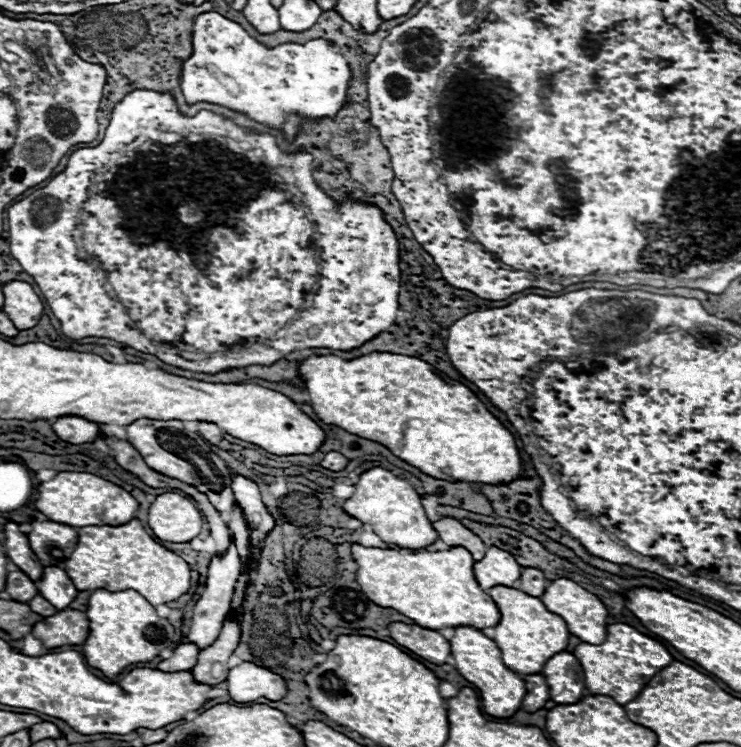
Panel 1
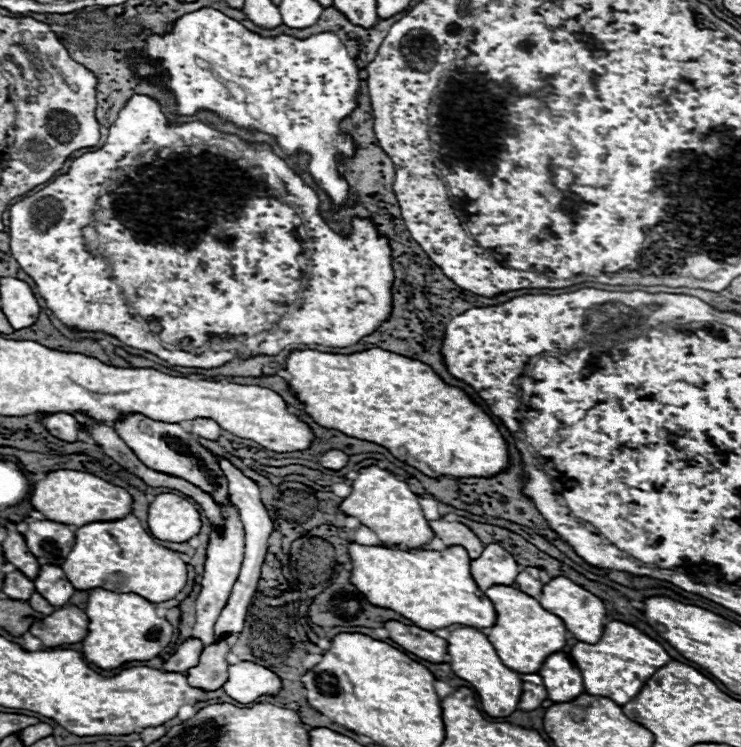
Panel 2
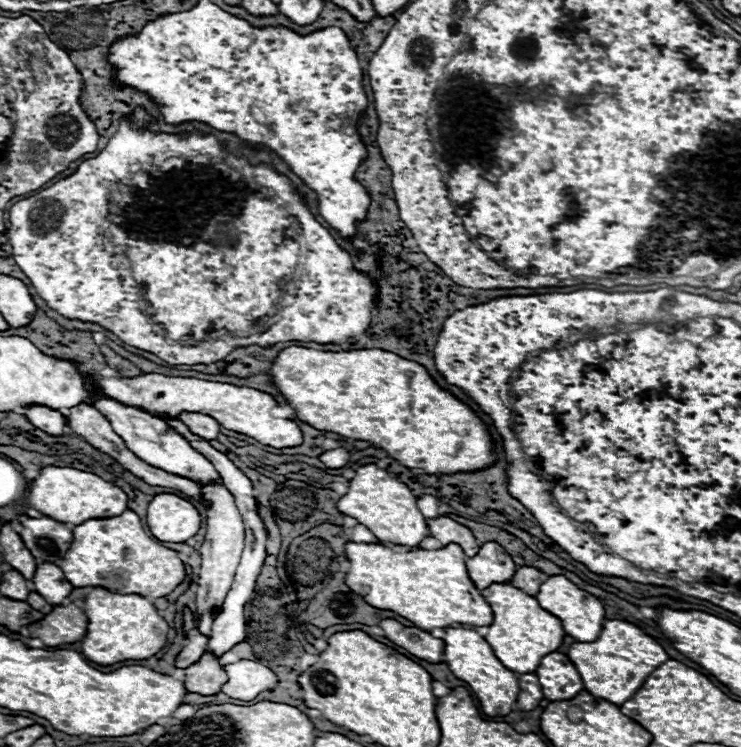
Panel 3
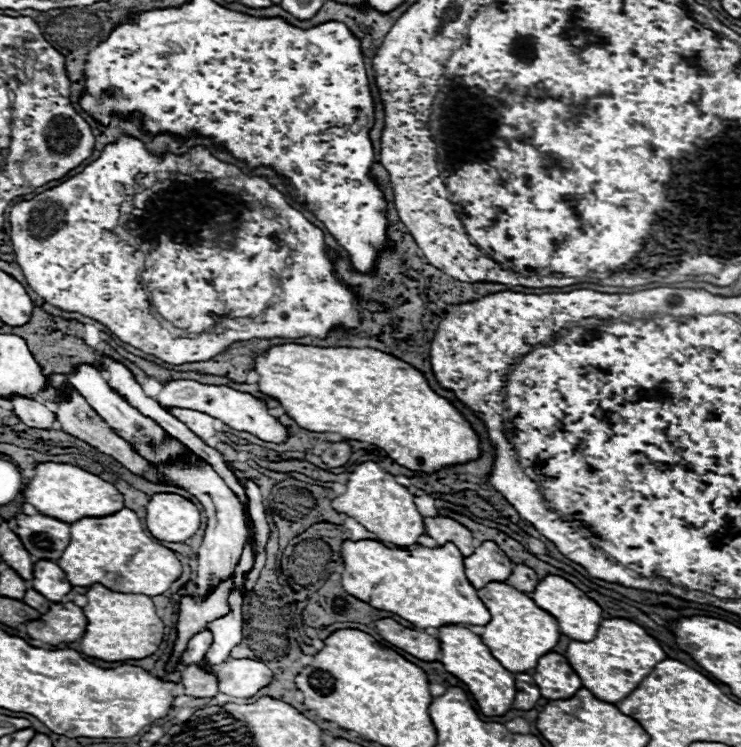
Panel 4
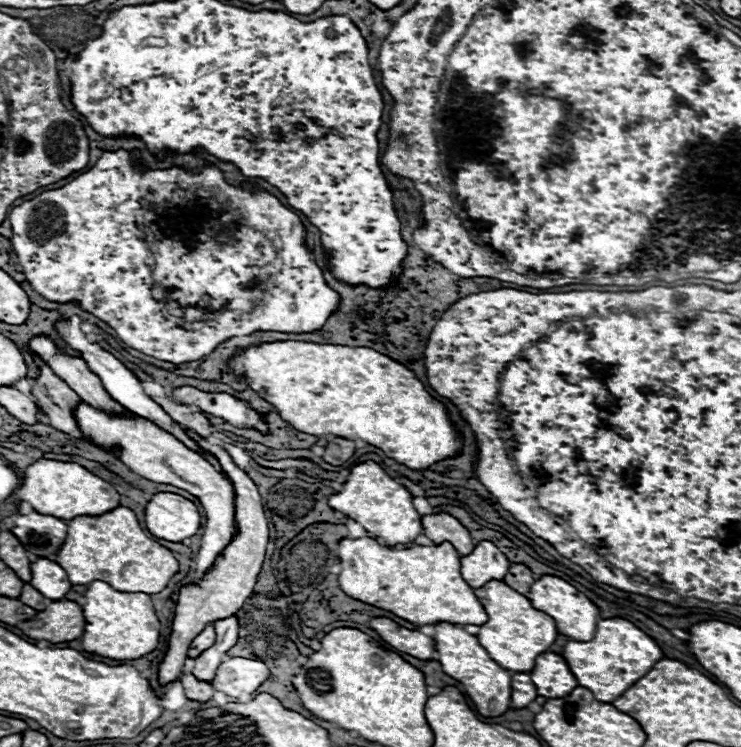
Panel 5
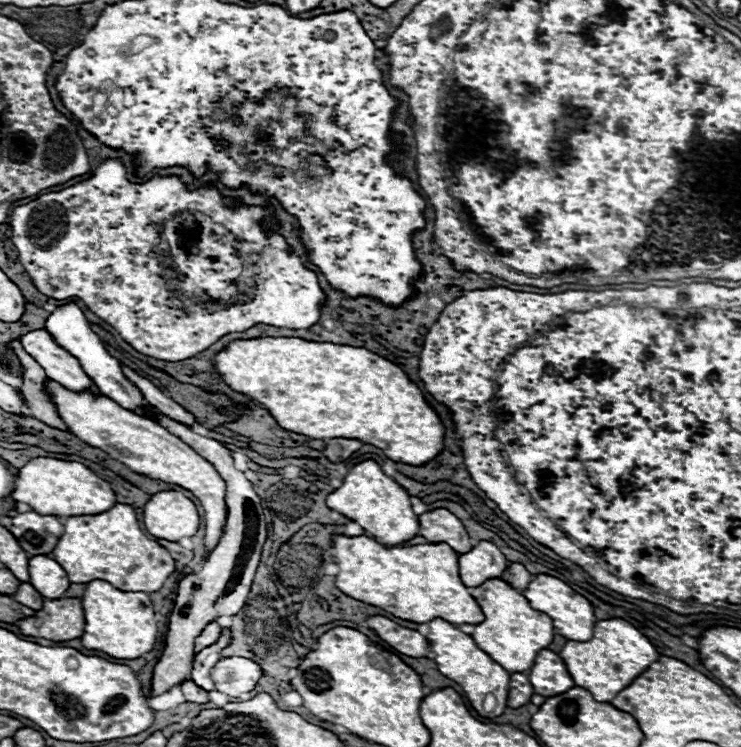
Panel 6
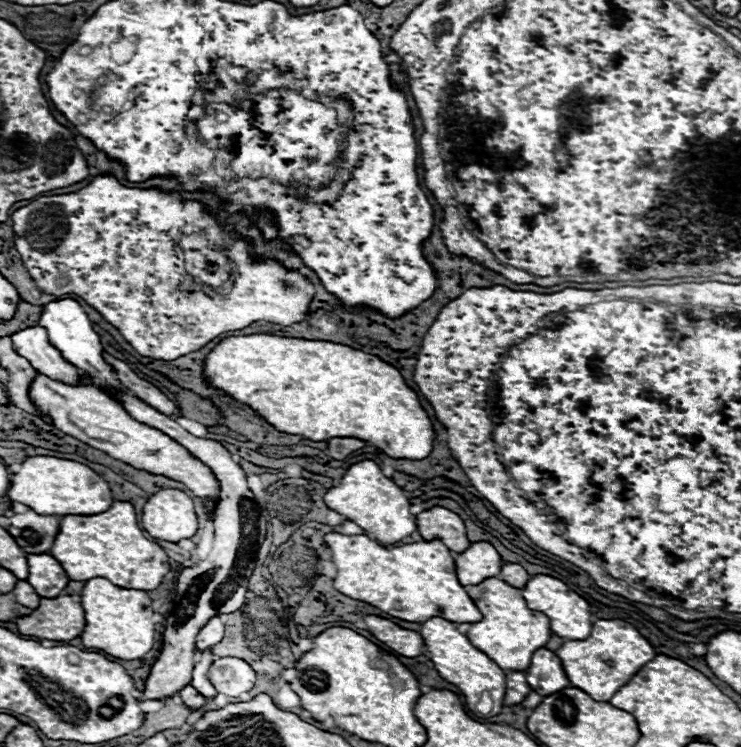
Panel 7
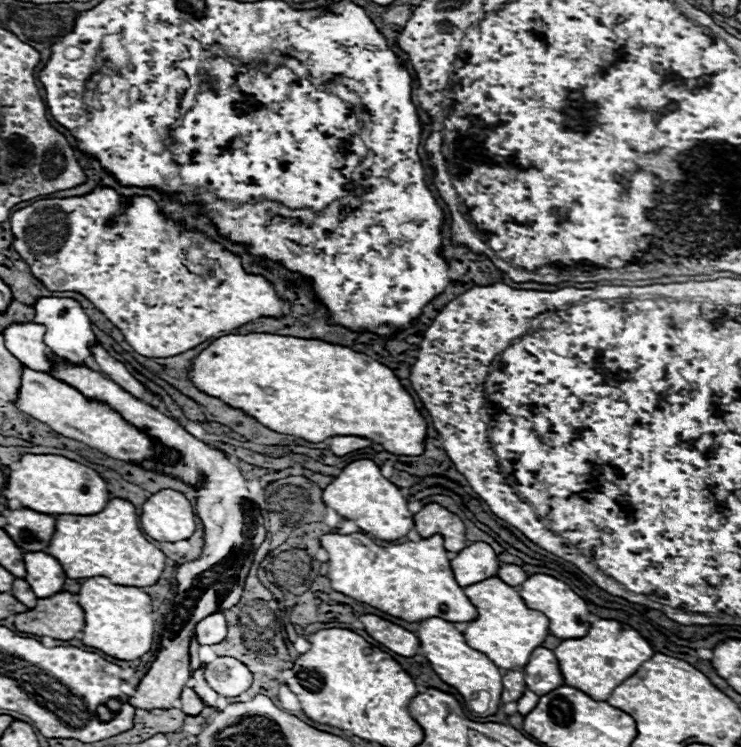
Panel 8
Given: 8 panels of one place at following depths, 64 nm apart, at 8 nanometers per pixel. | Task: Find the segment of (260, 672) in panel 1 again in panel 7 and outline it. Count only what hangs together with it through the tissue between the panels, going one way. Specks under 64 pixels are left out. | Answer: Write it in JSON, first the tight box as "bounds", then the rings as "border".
{"bounds":[208,656,256,696],"border":[[[226,656],[216,658],[212,662],[212,666],[208,668],[208,680],[212,682],[218,694],[240,696],[254,686],[256,672],[250,668],[248,662],[234,656]]]}

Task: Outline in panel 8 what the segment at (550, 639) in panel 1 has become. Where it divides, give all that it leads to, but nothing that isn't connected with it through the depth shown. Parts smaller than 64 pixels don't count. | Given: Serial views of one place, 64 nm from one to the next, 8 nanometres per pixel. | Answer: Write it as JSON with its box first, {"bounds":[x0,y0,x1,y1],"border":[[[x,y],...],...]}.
{"bounds":[464,576,548,670],"border":[[[496,576],[466,586],[464,594],[478,610],[478,618],[468,622],[468,628],[464,630],[468,646],[484,652],[502,670],[524,668],[532,650],[542,646],[544,638],[548,636],[548,618],[542,612],[532,612],[520,598],[520,594],[512,586],[500,582],[500,578]]]}

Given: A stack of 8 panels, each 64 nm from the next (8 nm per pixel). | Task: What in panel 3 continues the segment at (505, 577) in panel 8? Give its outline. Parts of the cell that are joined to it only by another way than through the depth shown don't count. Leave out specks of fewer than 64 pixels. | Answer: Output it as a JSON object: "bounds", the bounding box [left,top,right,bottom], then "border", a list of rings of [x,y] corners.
{"bounds":[510,566,548,596],"border":[[[520,566],[520,568],[516,570],[516,574],[512,576],[510,584],[516,586],[518,590],[526,592],[526,594],[536,596],[540,584],[542,584],[546,578],[548,578],[546,574],[542,574],[540,570],[536,570],[536,568],[532,568],[532,566]]]}

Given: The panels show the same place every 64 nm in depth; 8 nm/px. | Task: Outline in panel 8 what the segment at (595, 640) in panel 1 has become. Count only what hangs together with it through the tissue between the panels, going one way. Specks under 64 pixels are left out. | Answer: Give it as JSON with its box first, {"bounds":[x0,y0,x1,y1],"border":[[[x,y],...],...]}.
{"bounds":[518,574,596,638],"border":[[[532,574],[528,576],[528,580],[524,580],[520,586],[518,586],[518,594],[524,598],[526,606],[530,610],[538,610],[542,612],[548,620],[550,620],[550,634],[556,636],[556,638],[582,638],[586,636],[590,624],[596,620],[596,616],[588,610],[588,604],[576,594],[570,590],[568,584],[548,576],[548,574]]]}

